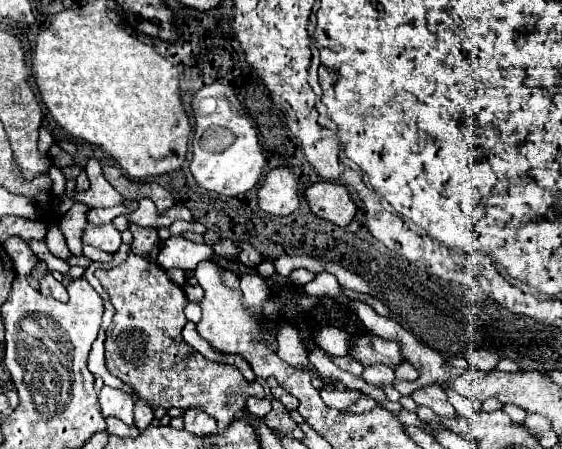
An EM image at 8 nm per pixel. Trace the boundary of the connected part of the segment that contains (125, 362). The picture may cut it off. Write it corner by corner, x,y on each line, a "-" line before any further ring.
130,251
128,259
108,271
98,269
96,279
102,283
104,291
110,297
110,303
114,305
114,319
112,325
106,329
106,367
112,375
116,375
120,381
124,381
126,385
130,385
136,393
138,399
146,401
152,409
164,407
182,407
182,409
190,409
190,407
198,407
204,413
212,415
220,429
228,427
236,415
244,409
244,401
246,397
254,395
254,397
264,397
262,385
258,381
248,383
240,369
228,363
216,363
216,361
208,361
204,355
200,355
196,349
192,349
180,335
182,327
186,325
186,315
184,315
184,305
186,305
186,295
184,291
174,285
166,271
158,265
152,263
136,253

